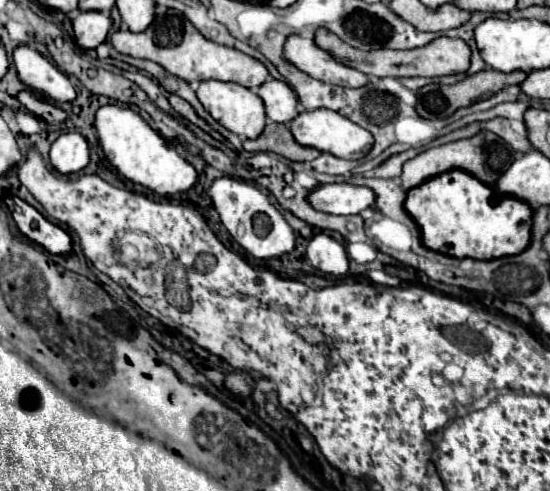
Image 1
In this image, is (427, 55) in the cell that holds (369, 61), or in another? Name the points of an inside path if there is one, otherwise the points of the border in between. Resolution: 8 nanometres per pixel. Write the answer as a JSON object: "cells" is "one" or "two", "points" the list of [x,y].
{"cells":"one","points":[[397,58]]}

